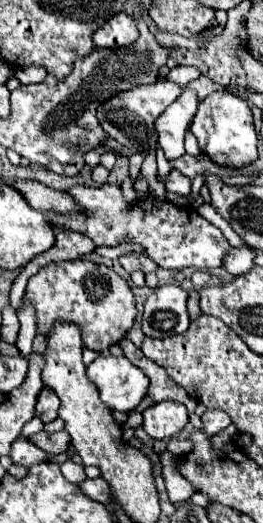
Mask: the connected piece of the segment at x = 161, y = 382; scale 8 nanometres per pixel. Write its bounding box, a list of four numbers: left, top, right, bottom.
[147,373,201,427]

